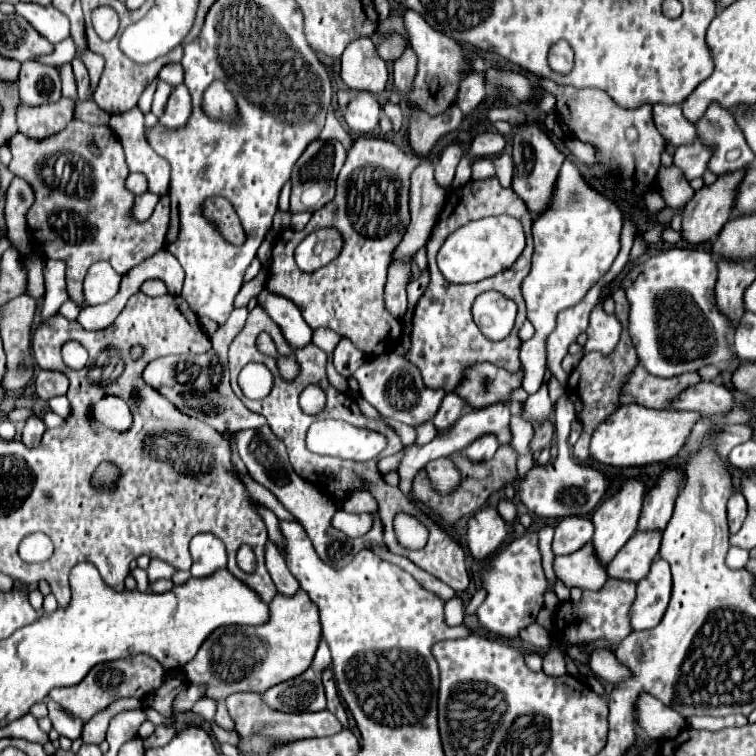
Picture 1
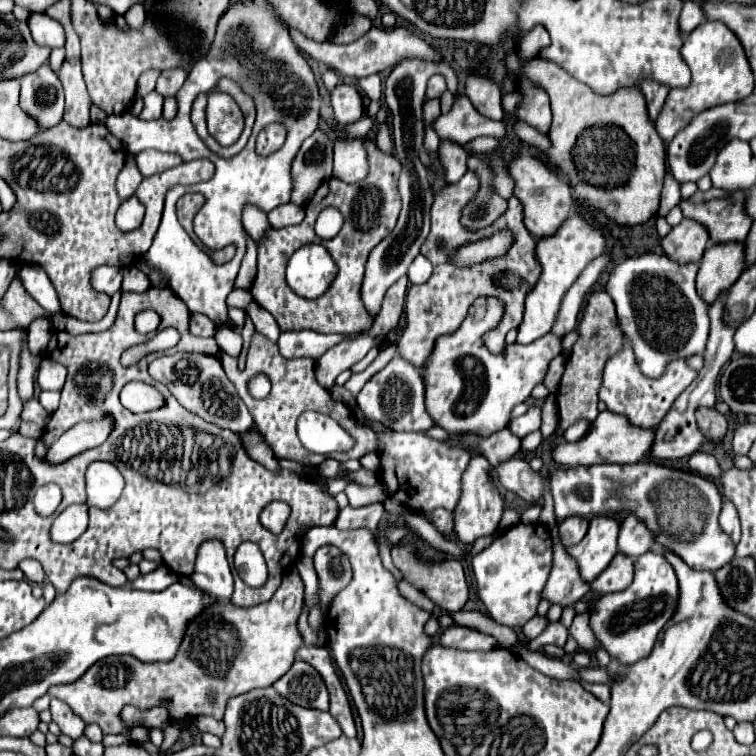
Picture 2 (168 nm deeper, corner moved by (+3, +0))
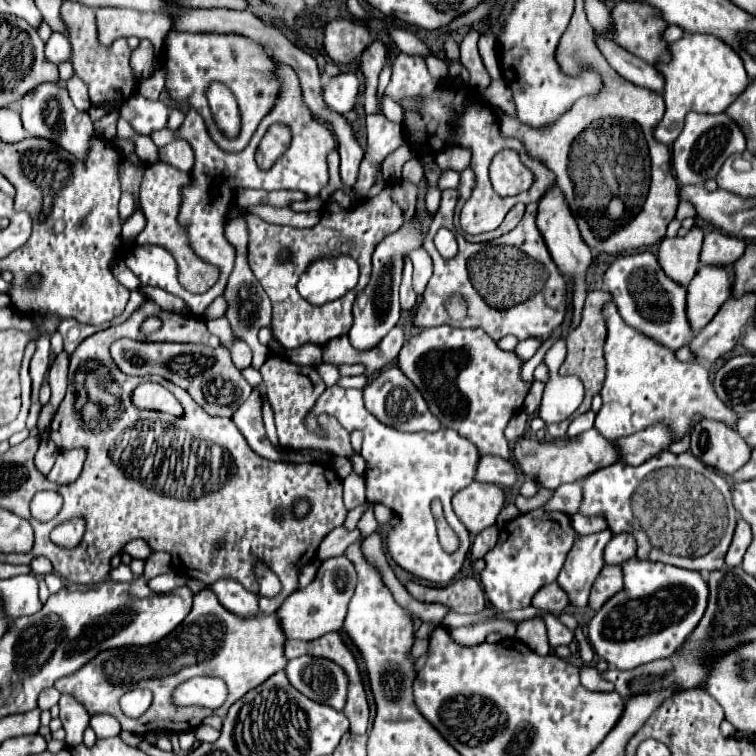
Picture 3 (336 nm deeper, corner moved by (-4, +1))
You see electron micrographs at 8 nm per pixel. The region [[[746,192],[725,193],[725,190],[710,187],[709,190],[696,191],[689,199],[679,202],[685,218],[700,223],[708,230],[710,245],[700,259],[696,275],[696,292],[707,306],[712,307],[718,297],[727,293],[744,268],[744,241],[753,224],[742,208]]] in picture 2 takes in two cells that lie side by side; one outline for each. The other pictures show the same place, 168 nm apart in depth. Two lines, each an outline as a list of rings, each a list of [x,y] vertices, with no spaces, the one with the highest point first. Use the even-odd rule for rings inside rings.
[[[710,187],[709,190],[704,192],[696,191],[689,199],[679,202],[679,206],[685,218],[700,223],[708,230],[710,244],[727,245],[728,243],[737,243],[737,245],[740,245],[746,240],[753,224],[753,221],[745,215],[742,208],[746,195],[746,192],[725,193],[725,190]]]
[[[728,243],[727,245],[710,244],[700,259],[699,269],[696,275],[696,292],[707,306],[712,307],[718,297],[727,293],[734,285],[736,279],[744,270],[744,244]]]

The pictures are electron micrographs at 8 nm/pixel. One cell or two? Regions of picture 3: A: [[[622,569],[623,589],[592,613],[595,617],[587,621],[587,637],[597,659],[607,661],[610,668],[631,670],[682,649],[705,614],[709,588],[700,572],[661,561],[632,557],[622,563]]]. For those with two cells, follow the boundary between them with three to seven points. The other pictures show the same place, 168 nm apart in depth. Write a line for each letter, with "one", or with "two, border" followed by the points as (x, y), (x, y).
A: one

